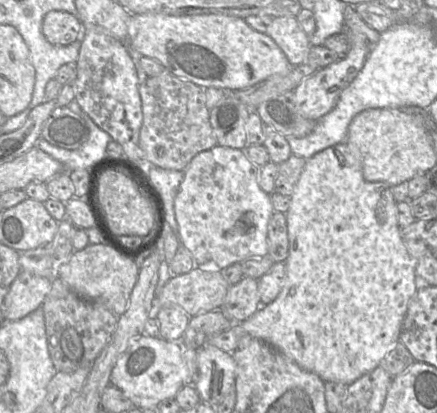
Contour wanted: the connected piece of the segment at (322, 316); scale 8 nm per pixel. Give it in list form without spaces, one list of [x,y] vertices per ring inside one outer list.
[[[346,142],[328,147],[306,160],[303,171],[290,196],[291,205],[286,214],[289,255],[286,259],[286,280],[278,297],[268,305],[261,305],[248,319],[241,323],[233,323],[226,331],[211,336],[206,344],[215,346],[225,352],[233,353],[244,335],[262,340],[295,362],[305,371],[318,375],[324,382],[339,382],[350,385],[363,375],[378,367],[389,350],[400,341],[400,333],[408,306],[416,294],[420,281],[416,275],[415,259],[410,256],[401,236],[398,224],[397,202],[389,184],[385,182],[369,182],[363,177],[360,154],[351,150]]]

